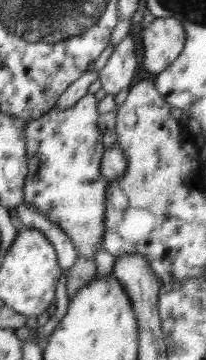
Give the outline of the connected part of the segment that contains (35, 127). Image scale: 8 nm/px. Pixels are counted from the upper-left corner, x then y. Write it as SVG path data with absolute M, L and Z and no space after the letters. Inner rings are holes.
M87 93L72 107L60 109L53 107L37 120L27 121L25 126L25 152L28 173L23 189L24 202L32 204L51 223L60 226L77 249L78 257L93 258L102 248L105 232L104 214L106 209L106 192L110 182L101 174L101 159L106 151L103 145L103 133L99 129L98 99Z

